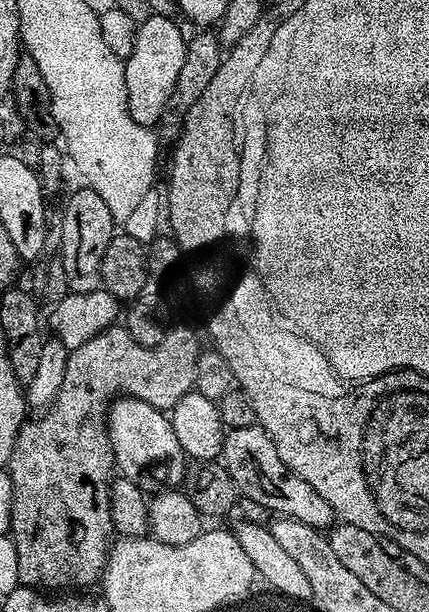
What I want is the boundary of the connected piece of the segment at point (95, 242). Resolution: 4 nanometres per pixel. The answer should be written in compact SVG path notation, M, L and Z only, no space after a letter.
M82 185L68 199L62 219L62 254L60 260L66 270L68 289L73 293L94 291L101 286L101 263L106 247L116 231L110 207L87 185Z

